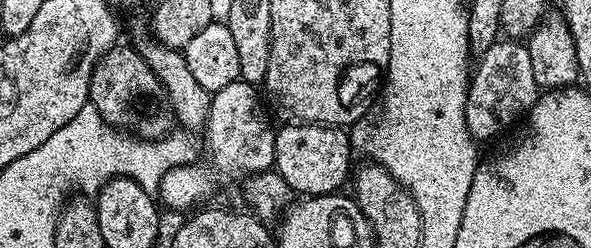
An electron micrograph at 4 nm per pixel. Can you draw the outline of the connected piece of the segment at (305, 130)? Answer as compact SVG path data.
M288 123L292 125L279 126L276 129L276 142L274 151L276 152L275 172L286 179L286 183L292 188L293 194L307 195L310 197L321 197L327 193L337 192L341 188L340 184L344 180L349 180L350 169L348 167L354 158L354 150L349 134L343 128L334 125L309 125L307 123Z

